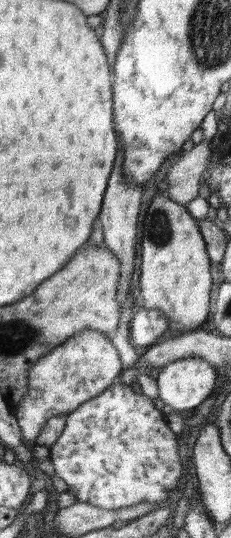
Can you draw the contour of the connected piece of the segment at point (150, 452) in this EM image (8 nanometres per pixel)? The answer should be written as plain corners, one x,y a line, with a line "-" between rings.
119,379
99,396
82,403
76,410
73,410
67,415
64,430
58,437
58,440
51,446
50,452
49,459
54,465
56,476
59,476
66,482
68,492
73,494
78,501
102,507
104,510
118,510
140,503
150,503
155,507
157,502
166,500
167,496
170,496
178,488
180,476
182,476
183,471
182,461
178,453
178,435
168,426
166,414
154,407
152,399
146,397
144,394
136,394
130,386
122,385

